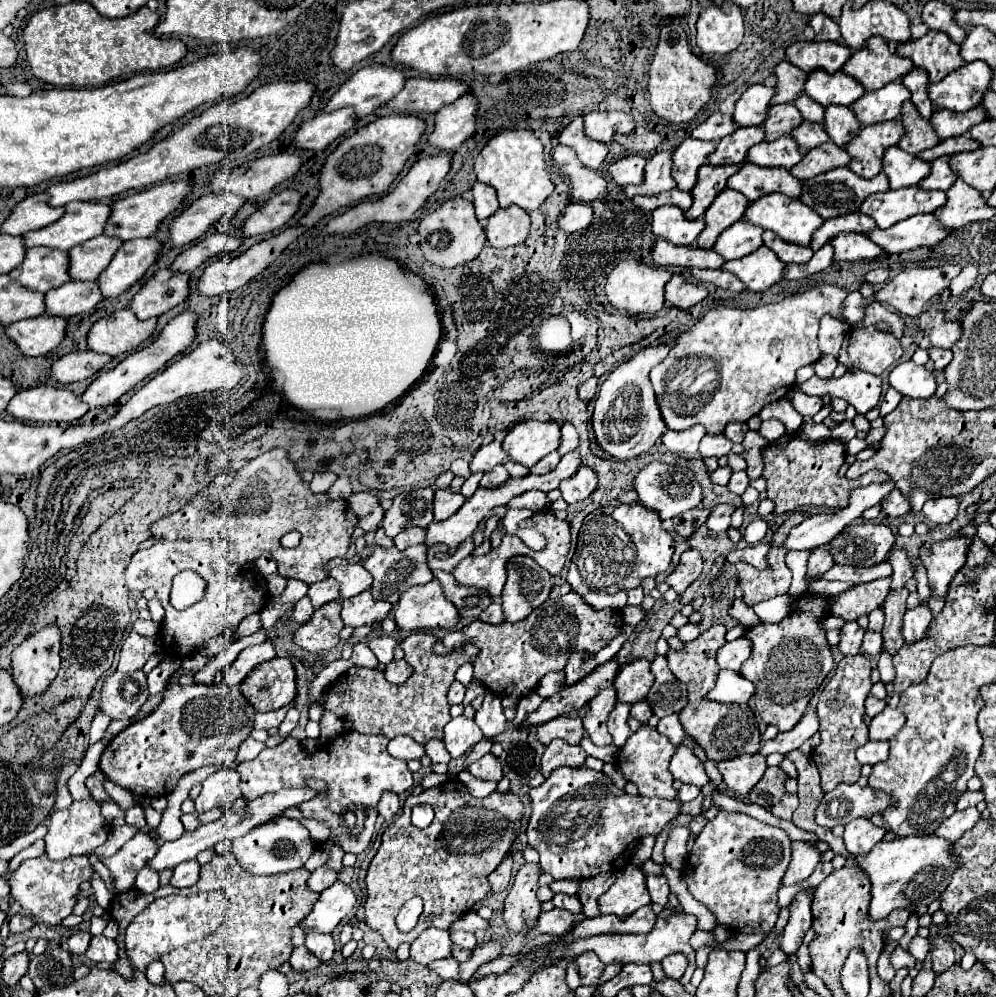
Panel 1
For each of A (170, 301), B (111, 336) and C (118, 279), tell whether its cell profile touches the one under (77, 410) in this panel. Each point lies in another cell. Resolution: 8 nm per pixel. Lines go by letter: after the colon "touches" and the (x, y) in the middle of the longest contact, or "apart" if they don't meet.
A: apart
B: apart
C: apart

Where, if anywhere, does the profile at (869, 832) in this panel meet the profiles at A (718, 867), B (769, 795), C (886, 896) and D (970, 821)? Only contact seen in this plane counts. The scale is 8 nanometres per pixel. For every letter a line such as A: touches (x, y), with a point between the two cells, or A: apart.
A: apart
B: apart
C: touches (871, 848)
D: apart

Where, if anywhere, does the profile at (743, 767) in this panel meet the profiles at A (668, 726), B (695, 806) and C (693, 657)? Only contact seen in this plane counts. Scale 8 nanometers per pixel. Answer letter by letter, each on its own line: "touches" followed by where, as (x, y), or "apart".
A: apart
B: apart
C: touches (737, 757)

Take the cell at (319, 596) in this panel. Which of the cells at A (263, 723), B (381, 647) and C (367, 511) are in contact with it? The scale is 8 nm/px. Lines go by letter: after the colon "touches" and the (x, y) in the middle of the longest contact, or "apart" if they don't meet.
A: apart
B: apart
C: apart

